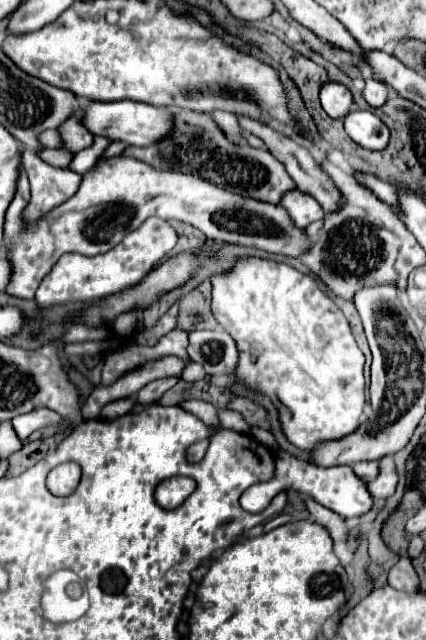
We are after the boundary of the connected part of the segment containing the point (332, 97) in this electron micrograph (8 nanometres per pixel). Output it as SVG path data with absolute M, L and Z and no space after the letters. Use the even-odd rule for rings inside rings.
M326 82L322 86L320 102L322 102L322 108L326 110L326 114L336 120L344 118L354 108L350 90L338 82Z

